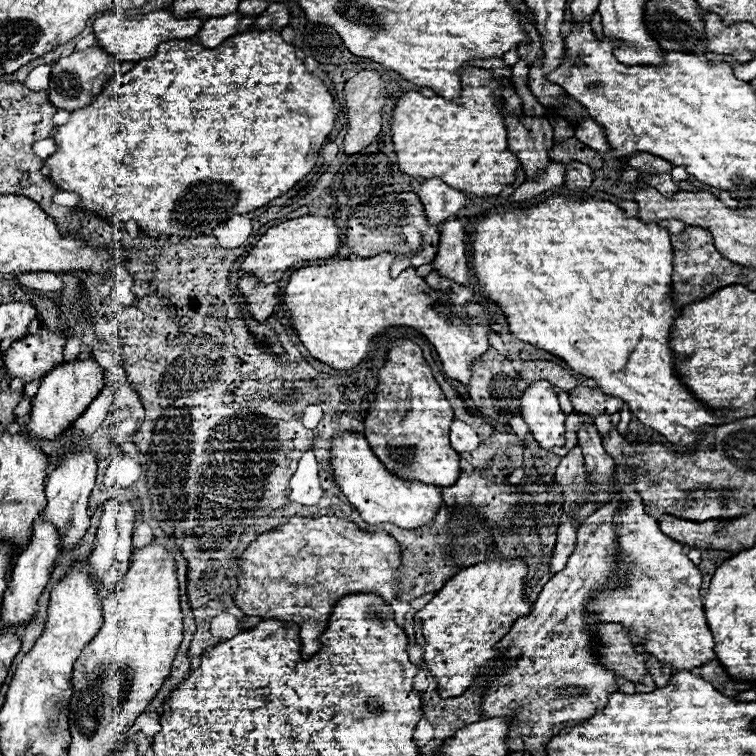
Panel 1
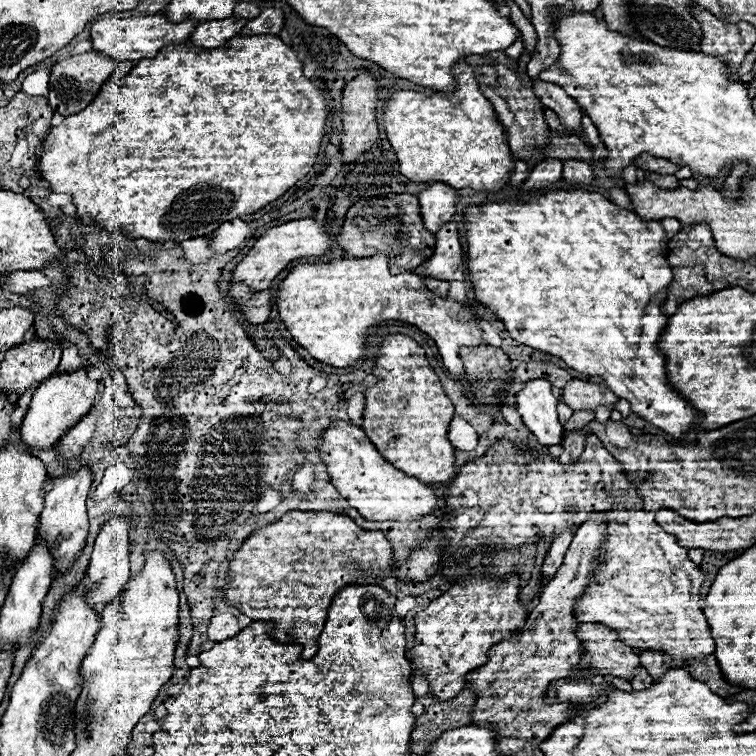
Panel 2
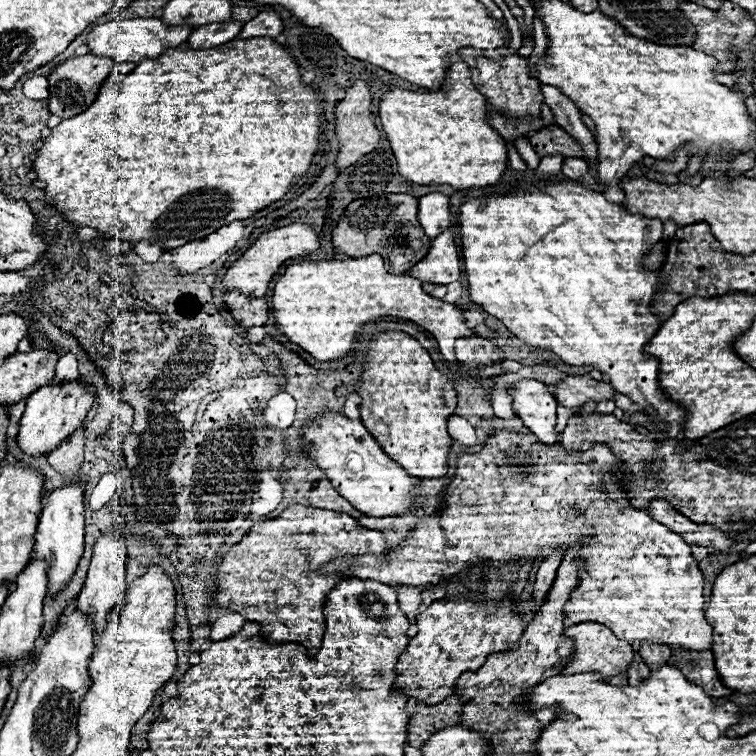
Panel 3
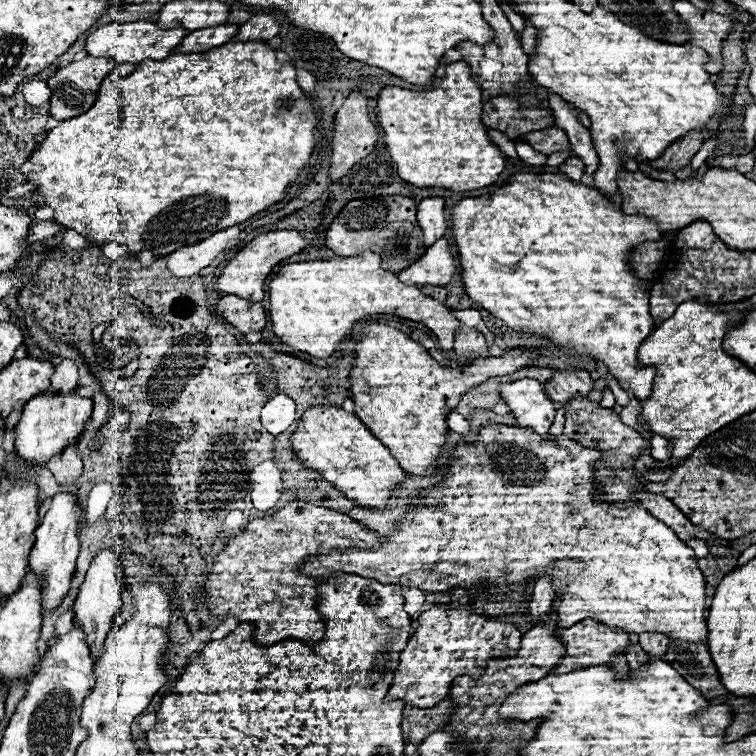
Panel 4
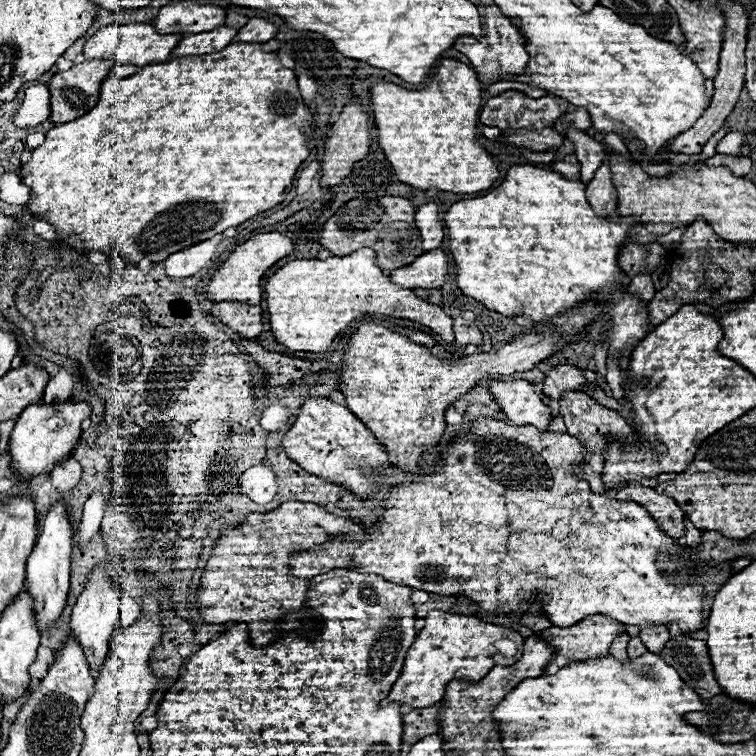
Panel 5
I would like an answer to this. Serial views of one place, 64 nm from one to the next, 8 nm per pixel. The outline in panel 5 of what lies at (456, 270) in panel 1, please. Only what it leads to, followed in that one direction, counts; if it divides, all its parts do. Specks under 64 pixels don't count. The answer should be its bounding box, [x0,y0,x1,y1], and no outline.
[388,248,448,290]

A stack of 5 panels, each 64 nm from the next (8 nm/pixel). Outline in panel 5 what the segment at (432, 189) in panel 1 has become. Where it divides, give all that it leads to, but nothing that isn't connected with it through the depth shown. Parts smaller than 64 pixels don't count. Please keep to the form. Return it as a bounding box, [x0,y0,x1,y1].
[416,204,444,250]

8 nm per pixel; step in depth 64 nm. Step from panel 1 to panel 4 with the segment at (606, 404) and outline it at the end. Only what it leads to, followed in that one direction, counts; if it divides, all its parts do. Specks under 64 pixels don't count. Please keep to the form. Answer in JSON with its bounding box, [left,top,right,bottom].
[544,370,594,404]

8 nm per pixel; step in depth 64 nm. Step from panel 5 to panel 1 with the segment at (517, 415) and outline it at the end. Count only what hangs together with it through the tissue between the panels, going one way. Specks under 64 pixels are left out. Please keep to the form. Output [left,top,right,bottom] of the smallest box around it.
[520,380,566,452]

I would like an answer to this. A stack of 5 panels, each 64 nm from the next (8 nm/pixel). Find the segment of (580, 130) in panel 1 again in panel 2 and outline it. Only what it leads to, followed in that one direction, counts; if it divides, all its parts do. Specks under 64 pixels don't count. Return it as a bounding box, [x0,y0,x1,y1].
[582,116,602,146]

